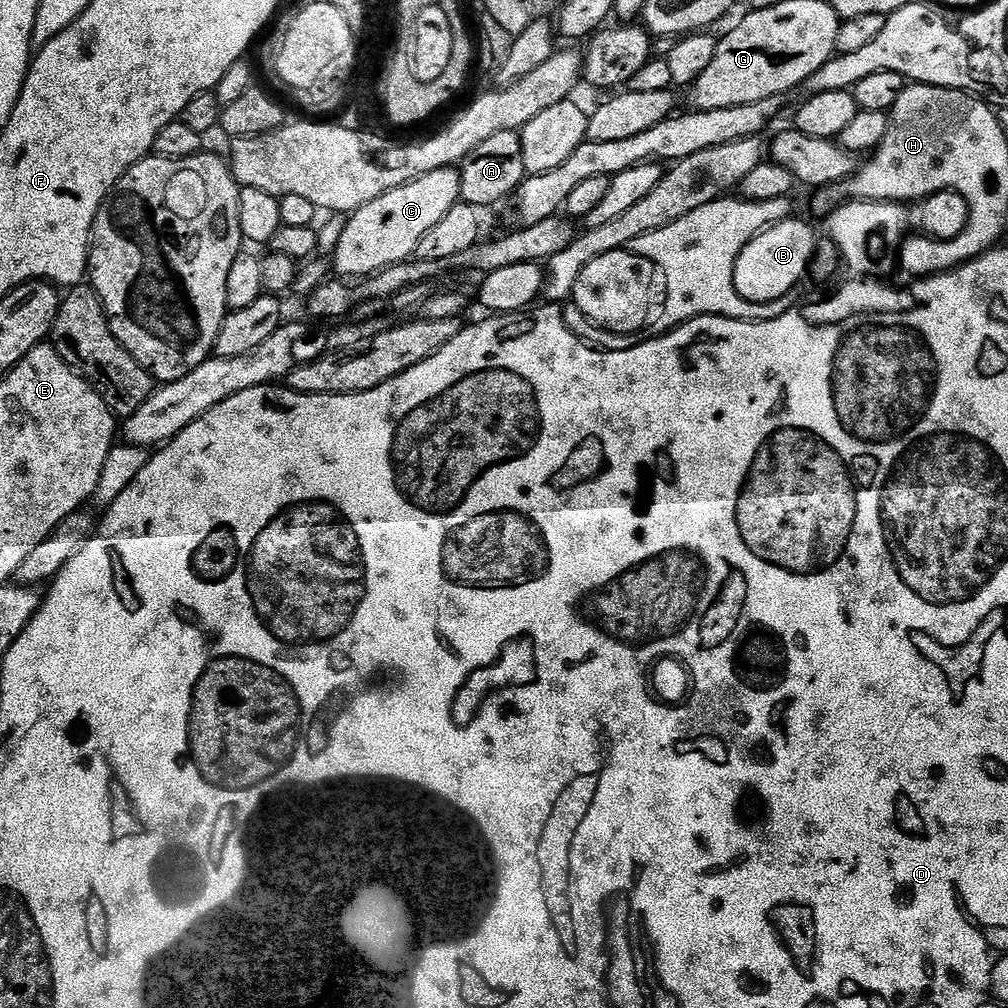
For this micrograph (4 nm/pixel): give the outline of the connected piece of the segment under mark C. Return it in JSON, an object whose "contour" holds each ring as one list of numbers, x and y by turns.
{"contour":[[456,166,442,170,430,170,430,174,422,174,410,182,382,194,382,198,374,198,374,202,362,206,347,217,348,225,342,233,342,238,338,241,334,255,335,275,340,278,367,278,375,276,384,268,401,264,403,260,413,259,418,242,422,242,422,237,437,222,442,222,442,218,446,218,446,214,450,214,453,206,459,203,461,203,460,170]]}

